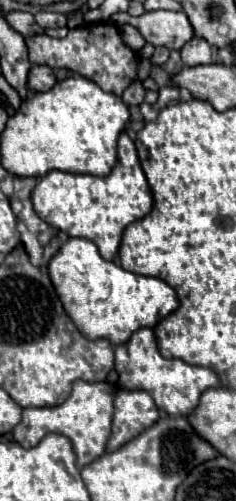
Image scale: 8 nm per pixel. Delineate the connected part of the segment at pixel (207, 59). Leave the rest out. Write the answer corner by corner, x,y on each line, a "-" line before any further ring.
195,36
181,48
181,60
185,66
211,64
213,62
213,50
207,44
207,40
201,40

